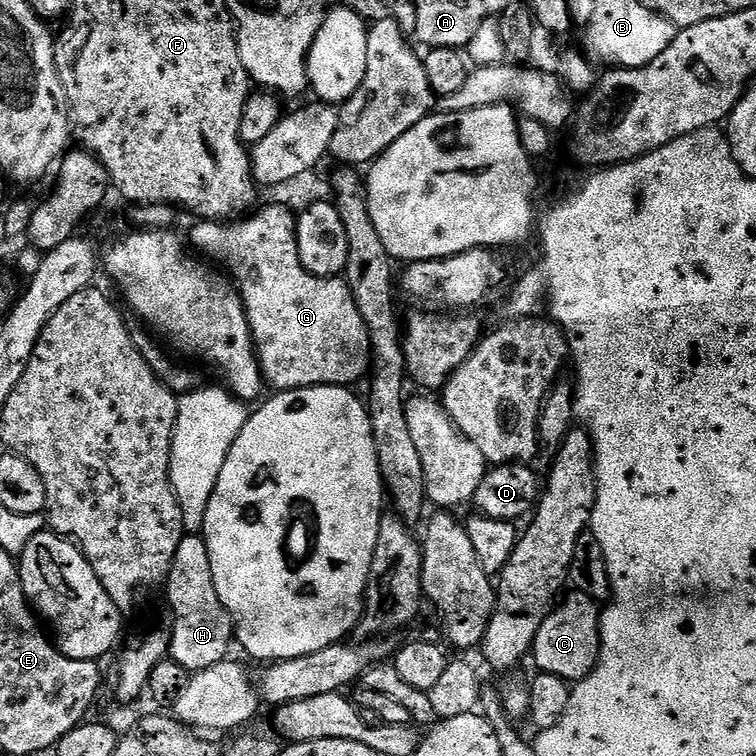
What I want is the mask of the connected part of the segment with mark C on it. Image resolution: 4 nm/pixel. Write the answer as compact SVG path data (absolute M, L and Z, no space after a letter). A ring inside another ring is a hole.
M575 590L565 591L542 622L542 630L538 630L532 644L530 656L536 659L535 667L546 674L558 674L558 678L569 682L590 676L600 661L601 619L602 608L597 601Z

